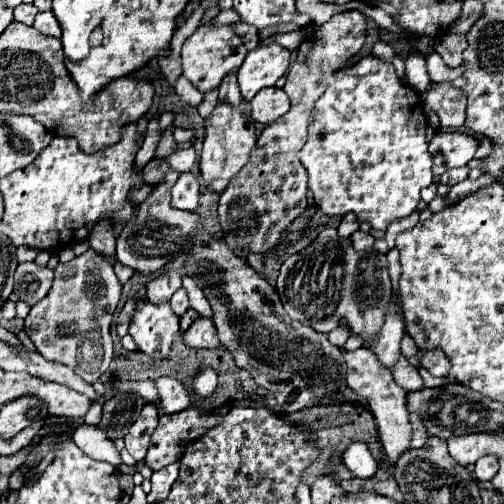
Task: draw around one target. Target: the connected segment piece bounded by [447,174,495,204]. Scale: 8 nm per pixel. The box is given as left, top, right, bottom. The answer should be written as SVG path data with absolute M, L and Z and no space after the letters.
M481 174L481 178L477 178L477 180L463 180L451 188L451 192L447 194L447 200L449 200L449 204L455 204L457 200L461 200L461 198L465 198L465 196L473 194L475 190L489 186L489 184L495 184L495 180L489 174L487 176Z

